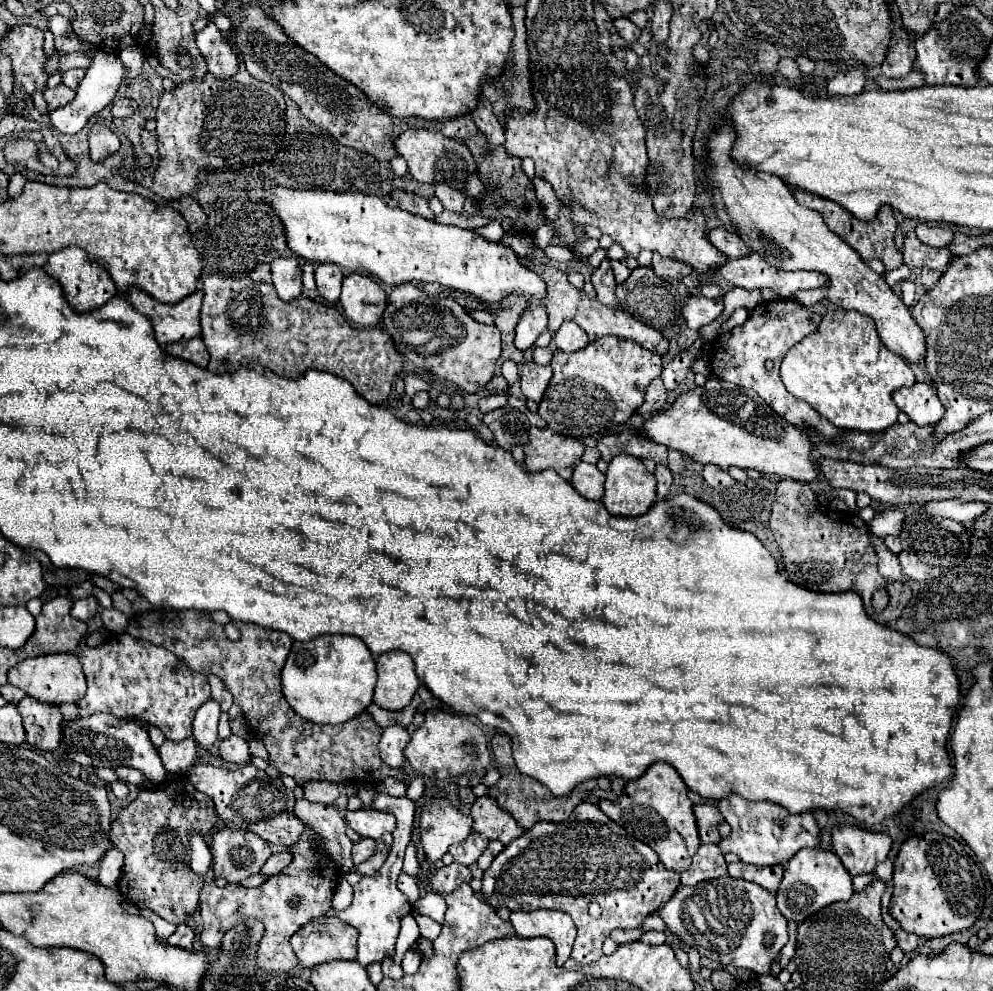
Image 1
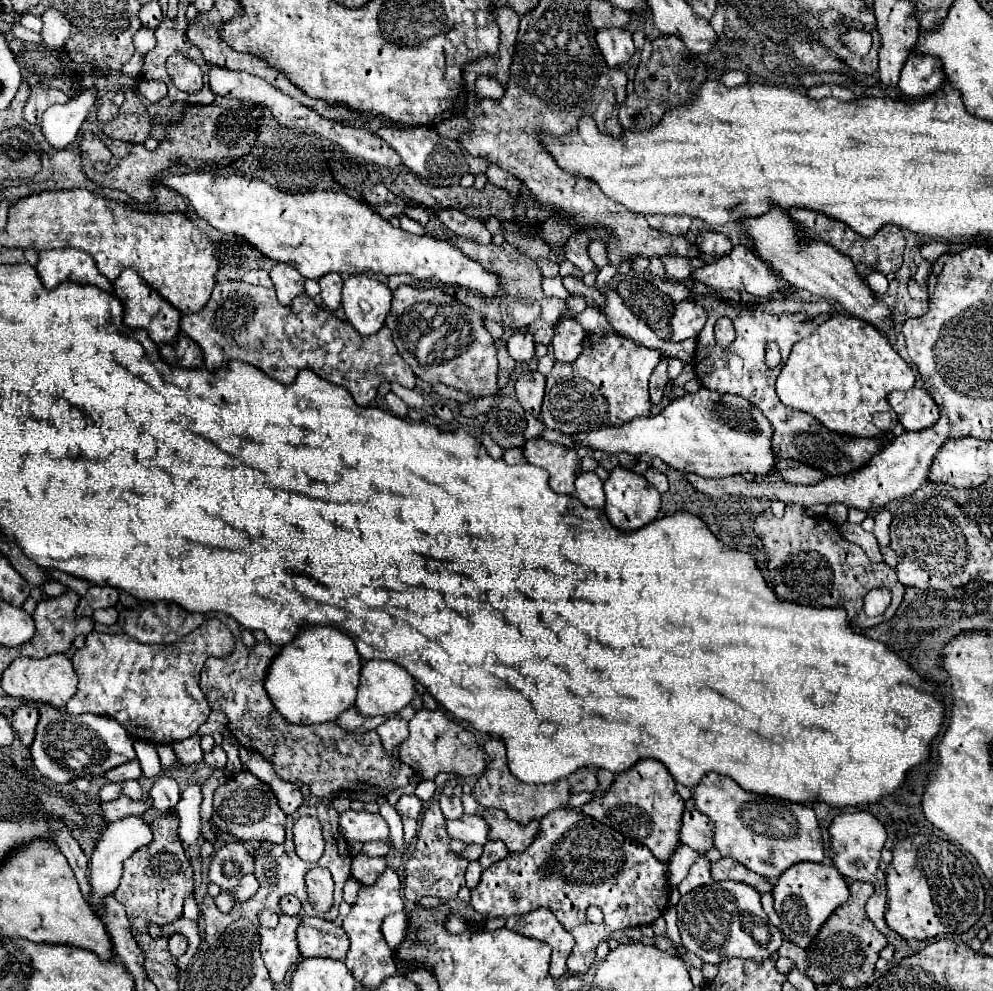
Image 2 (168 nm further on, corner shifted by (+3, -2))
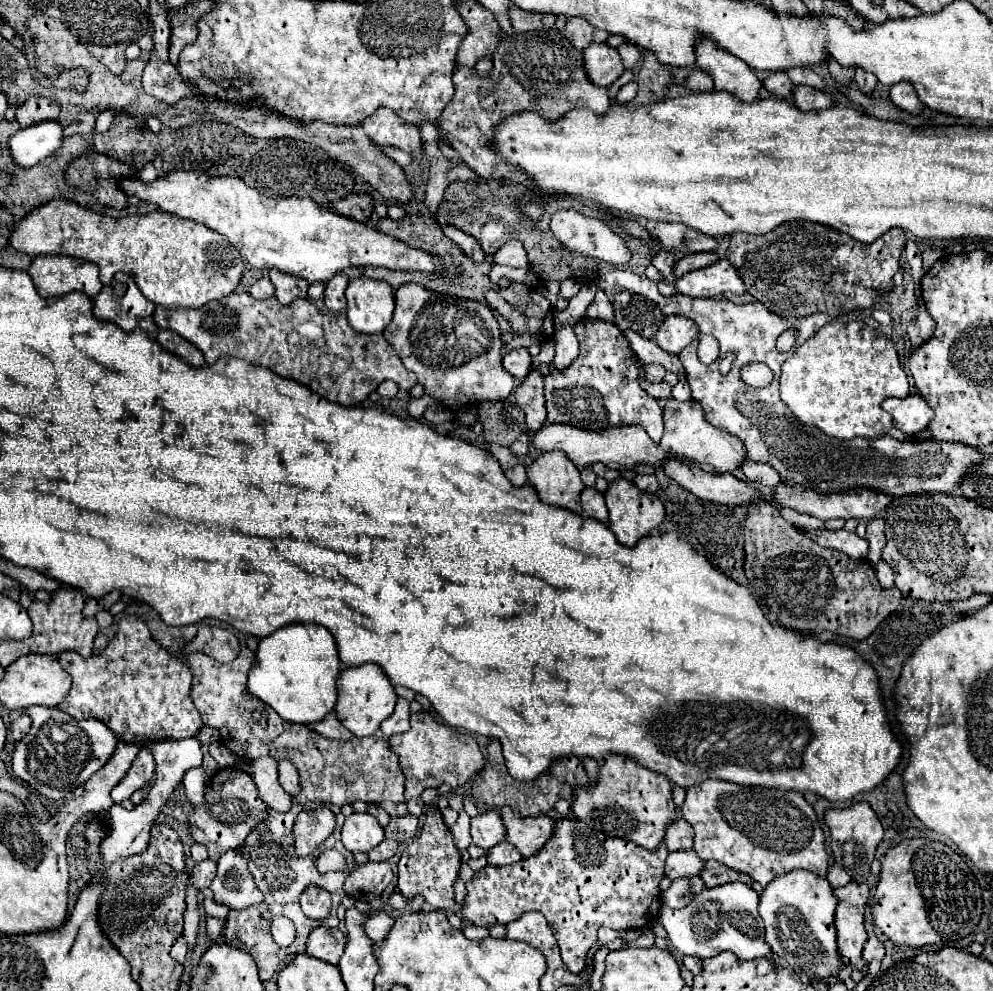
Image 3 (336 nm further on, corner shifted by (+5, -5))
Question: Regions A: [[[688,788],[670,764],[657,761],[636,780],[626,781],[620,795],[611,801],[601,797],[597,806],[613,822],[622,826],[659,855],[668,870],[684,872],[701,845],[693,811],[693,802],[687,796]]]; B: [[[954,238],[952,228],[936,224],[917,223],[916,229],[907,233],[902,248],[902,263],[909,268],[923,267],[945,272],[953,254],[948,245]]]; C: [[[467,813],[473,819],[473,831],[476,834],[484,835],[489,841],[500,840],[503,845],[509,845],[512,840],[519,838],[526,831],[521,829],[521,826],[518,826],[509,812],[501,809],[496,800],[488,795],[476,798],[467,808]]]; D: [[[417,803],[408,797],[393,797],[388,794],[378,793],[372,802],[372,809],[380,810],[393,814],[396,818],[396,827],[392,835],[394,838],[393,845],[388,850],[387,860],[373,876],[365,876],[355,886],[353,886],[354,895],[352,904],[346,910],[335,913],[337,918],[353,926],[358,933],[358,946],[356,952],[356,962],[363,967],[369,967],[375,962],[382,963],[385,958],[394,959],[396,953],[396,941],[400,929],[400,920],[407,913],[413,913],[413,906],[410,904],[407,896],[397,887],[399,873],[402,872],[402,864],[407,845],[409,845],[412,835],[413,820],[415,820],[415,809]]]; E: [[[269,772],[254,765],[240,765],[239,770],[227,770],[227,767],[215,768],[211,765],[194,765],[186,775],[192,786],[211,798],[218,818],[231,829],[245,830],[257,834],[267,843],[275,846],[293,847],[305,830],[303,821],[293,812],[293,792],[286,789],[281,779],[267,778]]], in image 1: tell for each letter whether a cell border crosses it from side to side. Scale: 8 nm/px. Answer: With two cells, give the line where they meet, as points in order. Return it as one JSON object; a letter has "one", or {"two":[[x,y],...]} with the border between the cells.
{"A":"one","B":{"two":[[914,231],[921,241],[932,247],[947,247]]},"C":"one","D":"one","E":"one"}

